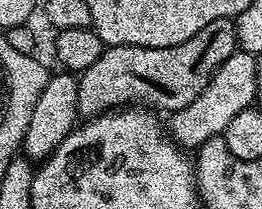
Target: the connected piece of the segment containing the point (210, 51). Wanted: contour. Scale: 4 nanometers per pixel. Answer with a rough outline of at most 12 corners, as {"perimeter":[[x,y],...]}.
{"perimeter":[[235,19],[168,47],[104,46],[83,117],[185,109],[239,45]]}

